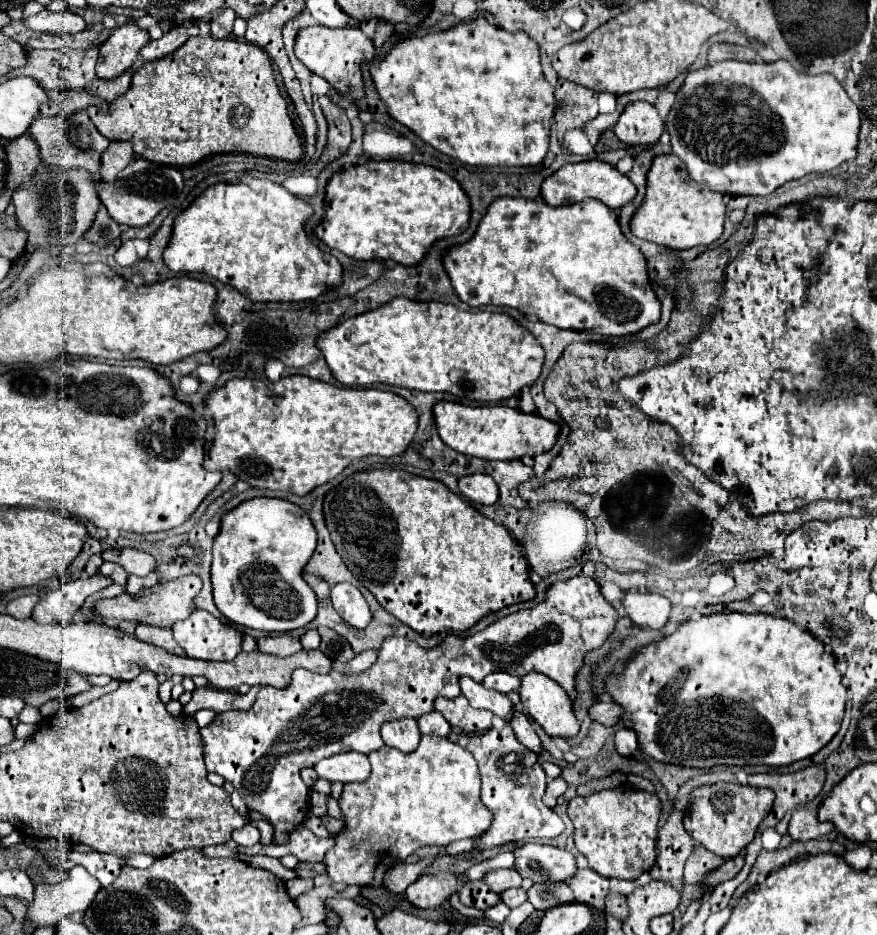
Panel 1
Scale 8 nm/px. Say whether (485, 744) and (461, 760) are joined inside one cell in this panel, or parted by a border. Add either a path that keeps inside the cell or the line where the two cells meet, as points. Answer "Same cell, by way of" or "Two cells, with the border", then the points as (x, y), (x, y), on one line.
Two cells, with the border (448, 737), (451, 742), (471, 752), (480, 770), (481, 800), (492, 812), (492, 824), (479, 838)

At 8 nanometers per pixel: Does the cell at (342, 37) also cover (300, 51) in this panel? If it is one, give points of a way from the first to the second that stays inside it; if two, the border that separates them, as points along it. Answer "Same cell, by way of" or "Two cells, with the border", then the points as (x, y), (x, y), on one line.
Same cell, by way of (323, 60), (305, 57)

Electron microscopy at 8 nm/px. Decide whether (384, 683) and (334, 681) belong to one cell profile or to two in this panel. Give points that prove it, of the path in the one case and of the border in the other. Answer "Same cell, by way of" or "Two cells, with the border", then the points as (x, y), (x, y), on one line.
Same cell, by way of (361, 679)

